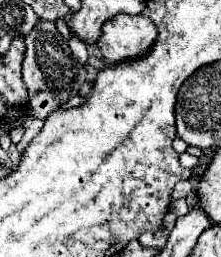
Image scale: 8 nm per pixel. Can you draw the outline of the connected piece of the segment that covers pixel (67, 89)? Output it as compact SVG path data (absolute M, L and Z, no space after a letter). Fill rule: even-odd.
M39 18L35 24L35 30L31 30L27 36L23 36L23 42L25 42L23 82L29 88L29 102L27 102L25 110L27 110L27 114L45 120L63 102L67 102L71 96L77 94L77 90L87 80L87 72L85 72L85 66L81 66L77 62L77 58L73 58L71 48L65 42L65 38L57 32L55 22Z

